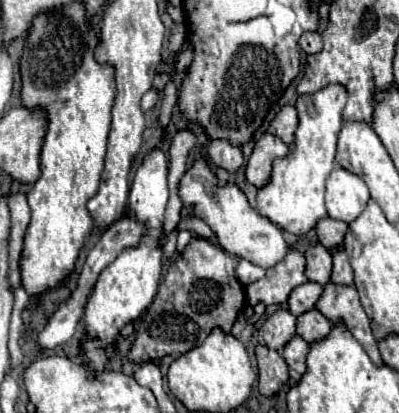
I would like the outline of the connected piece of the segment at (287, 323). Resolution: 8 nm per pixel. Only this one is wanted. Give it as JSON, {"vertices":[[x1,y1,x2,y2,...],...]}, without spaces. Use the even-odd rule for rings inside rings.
{"vertices":[[278,309,276,313,272,313,266,323,260,327,260,335,258,341,270,349,282,351,282,347,290,341,290,337,296,335,296,317,286,311,286,309]]}

